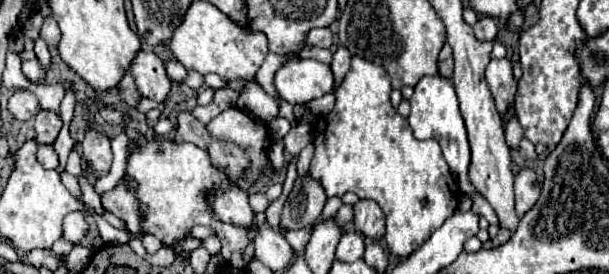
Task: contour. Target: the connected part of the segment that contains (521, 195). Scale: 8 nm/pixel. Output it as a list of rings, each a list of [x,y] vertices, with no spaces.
[[[522,168],[516,178],[516,214],[522,218],[538,200],[540,196],[540,182],[532,168]]]

